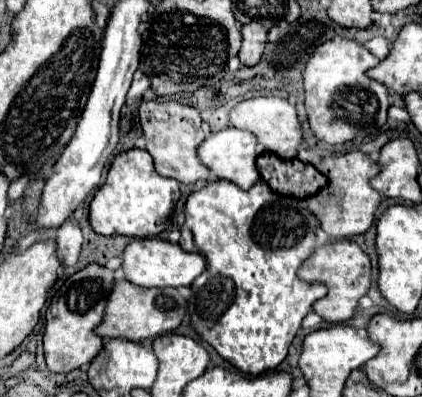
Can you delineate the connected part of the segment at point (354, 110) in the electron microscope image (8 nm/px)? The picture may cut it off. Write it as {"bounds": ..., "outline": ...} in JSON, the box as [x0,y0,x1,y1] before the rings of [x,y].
{"bounds":[304,37,390,145],"outline":[[[334,37],[316,47],[304,69],[304,89],[308,121],[318,139],[330,145],[340,145],[356,135],[368,135],[386,123],[390,107],[388,89],[366,77],[366,69],[376,67],[378,63],[380,59],[364,45],[346,37]]]}

